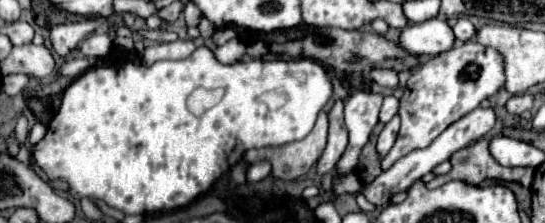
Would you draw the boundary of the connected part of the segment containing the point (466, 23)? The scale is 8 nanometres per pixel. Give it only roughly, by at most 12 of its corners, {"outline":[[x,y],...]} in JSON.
{"outline":[[467,17],[453,25],[457,41],[469,41],[477,29]]}

